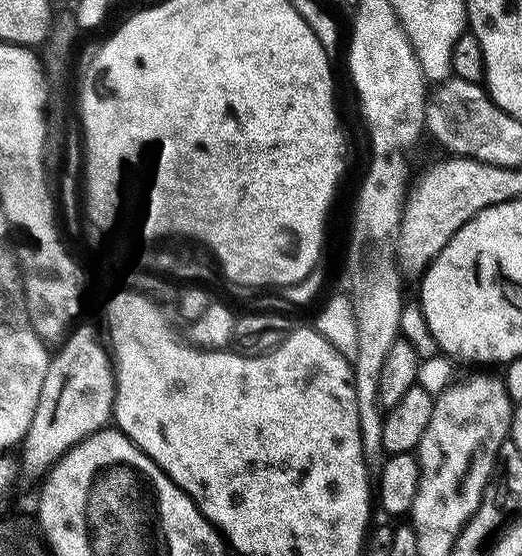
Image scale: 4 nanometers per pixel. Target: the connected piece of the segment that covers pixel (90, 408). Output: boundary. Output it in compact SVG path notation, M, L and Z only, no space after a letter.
M92 325L79 326L59 348L60 353L53 356L32 426L20 446L24 477L47 476L78 443L113 422L117 377L111 352L97 333Z

